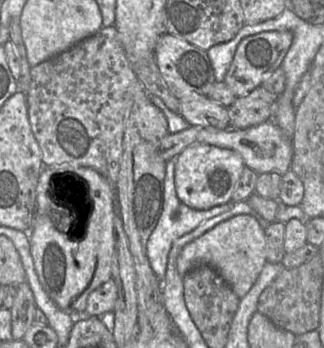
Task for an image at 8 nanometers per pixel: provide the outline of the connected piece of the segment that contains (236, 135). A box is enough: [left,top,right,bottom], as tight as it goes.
[159,119,293,175]

